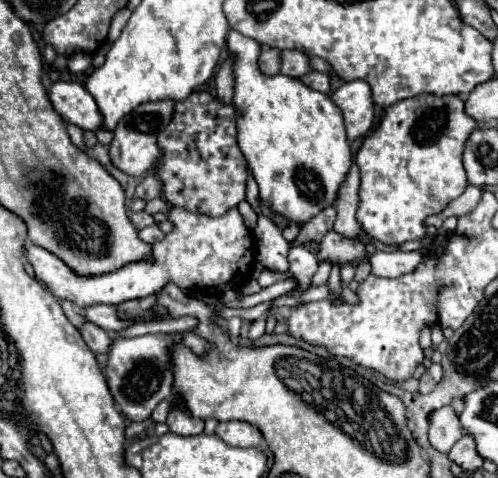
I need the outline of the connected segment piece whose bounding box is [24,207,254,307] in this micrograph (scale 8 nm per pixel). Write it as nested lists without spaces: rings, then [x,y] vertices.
[[[174,207],[168,219],[174,223],[174,231],[168,233],[162,241],[158,241],[158,245],[152,245],[154,261],[138,261],[134,265],[124,265],[114,273],[98,277],[78,277],[62,259],[42,247],[36,247],[30,239],[26,239],[24,243],[24,257],[34,267],[36,279],[46,283],[54,297],[68,299],[78,307],[96,303],[118,305],[128,299],[154,295],[168,281],[174,281],[180,289],[222,295],[226,289],[240,289],[250,279],[254,241],[252,233],[244,227],[238,209],[230,209],[224,217],[214,219]]]

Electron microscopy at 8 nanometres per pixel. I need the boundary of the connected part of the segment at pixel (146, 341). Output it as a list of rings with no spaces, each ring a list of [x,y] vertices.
[[[158,333],[158,335],[144,335],[144,337],[132,337],[132,339],[114,337],[104,375],[126,419],[130,421],[150,419],[154,407],[162,399],[172,395],[172,365],[170,365],[168,351],[176,341],[186,343],[198,355],[202,355],[208,349],[208,343],[202,337],[196,337],[192,333],[170,333],[170,335]]]

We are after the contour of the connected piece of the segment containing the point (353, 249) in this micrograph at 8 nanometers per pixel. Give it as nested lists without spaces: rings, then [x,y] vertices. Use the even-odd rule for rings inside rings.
[[[330,231],[320,241],[318,261],[328,261],[330,265],[338,263],[340,267],[344,267],[346,263],[350,263],[350,265],[358,267],[366,257],[368,257],[368,253],[364,249],[364,243],[340,237],[338,233]]]

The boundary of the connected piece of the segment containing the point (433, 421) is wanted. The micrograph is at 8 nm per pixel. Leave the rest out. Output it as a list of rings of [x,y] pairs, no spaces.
[[[442,407],[438,411],[432,413],[430,417],[430,445],[436,449],[436,451],[442,451],[442,453],[448,453],[452,449],[452,445],[462,437],[462,427],[460,427],[460,421],[458,417],[454,415],[452,407]]]

